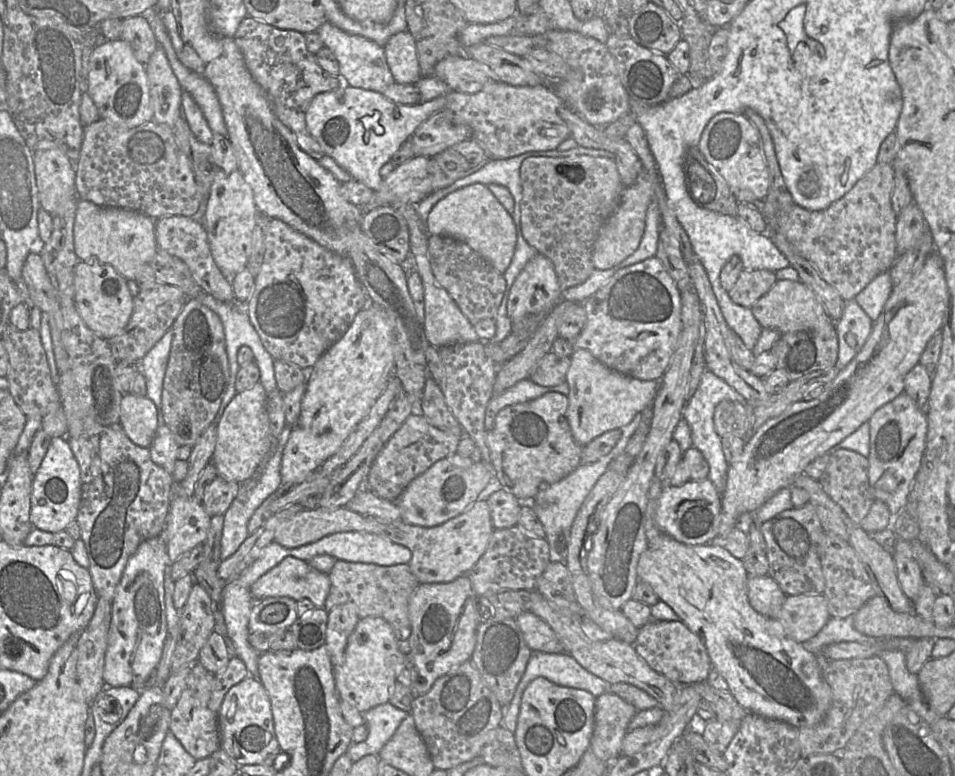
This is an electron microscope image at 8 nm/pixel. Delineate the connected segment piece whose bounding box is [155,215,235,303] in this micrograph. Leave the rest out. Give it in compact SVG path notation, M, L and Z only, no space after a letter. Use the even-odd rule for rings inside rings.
M178 215L159 218L155 220L155 240L158 250L181 259L188 266L202 293L210 294L215 299L226 303L235 300L230 278L217 267L211 254L206 231L200 222L192 217Z

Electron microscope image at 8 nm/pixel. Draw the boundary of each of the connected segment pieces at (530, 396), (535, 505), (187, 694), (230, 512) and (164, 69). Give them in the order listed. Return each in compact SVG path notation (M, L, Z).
M528 378L518 381L499 395L493 395L485 410L484 426L486 431L493 428L495 417L501 409L533 400L547 392L559 392L568 396L569 386L566 381L557 386L541 386Z
M642 413L636 414L632 421L621 429L621 436L618 442L606 456L594 463L581 463L560 481L542 488L531 501L523 502L530 504L544 527L545 539L551 552L551 561L564 561L566 545L568 545L571 528L577 512L596 482L607 470L610 462L624 451L629 439L641 421Z
M200 663L192 664L185 687L176 706L171 710L169 731L179 740L185 750L196 760L210 757L220 748L218 713L209 708L209 701L215 684L215 675Z
M286 426L276 441L276 448L268 456L266 462L257 471L246 484L240 484L239 492L236 498L233 500L230 507L223 514L223 530L221 538L221 558L226 559L231 556L242 542L249 536L248 532L248 521L255 512L255 510L272 494L274 493L282 484L280 466L282 460L283 449L288 441L291 432L291 427Z
M157 45L145 64L153 120L173 127L180 116L183 89L169 64L164 49Z

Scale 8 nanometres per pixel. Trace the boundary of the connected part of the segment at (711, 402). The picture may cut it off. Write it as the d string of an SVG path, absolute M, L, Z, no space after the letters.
M705 370L700 378L699 385L693 396L685 403L682 417L687 421L691 430L692 447L698 449L709 465L708 478L715 485L721 494L726 485L729 463L726 461L721 437L716 432L714 426L715 407L723 400L738 401L745 404L745 399L723 379L716 376L713 372Z

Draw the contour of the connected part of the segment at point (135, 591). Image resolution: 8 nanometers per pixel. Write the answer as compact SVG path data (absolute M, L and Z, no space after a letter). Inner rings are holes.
M164 538L143 541L129 558L111 602L111 621L105 653L103 679L112 687L144 690L149 685L168 636L164 600L164 571L171 561Z

